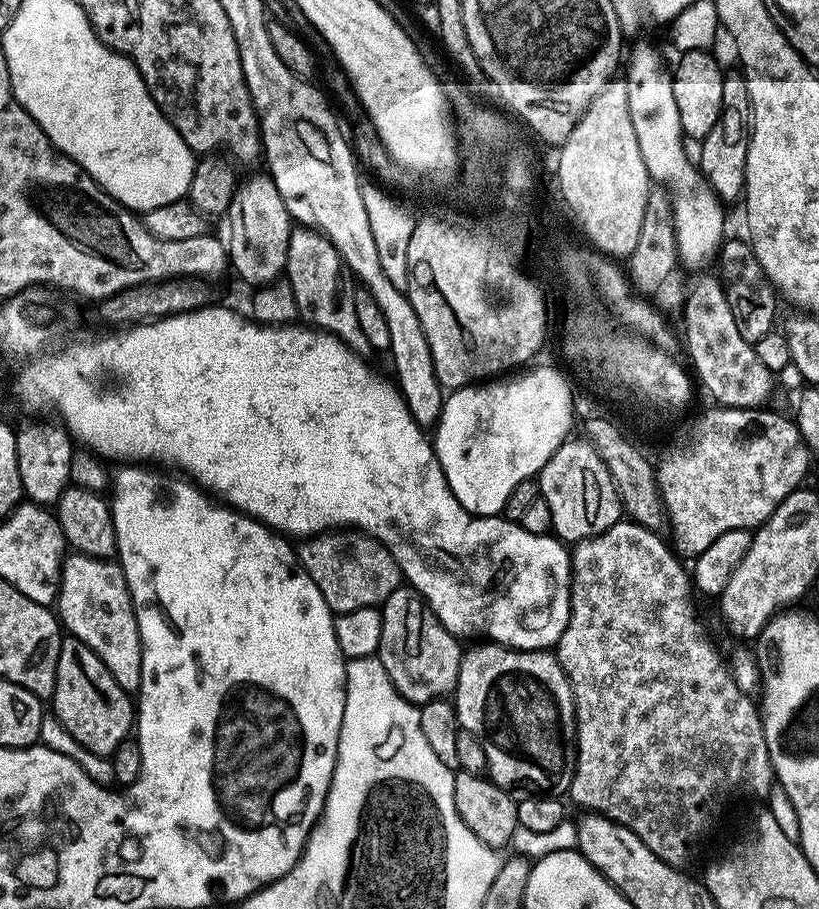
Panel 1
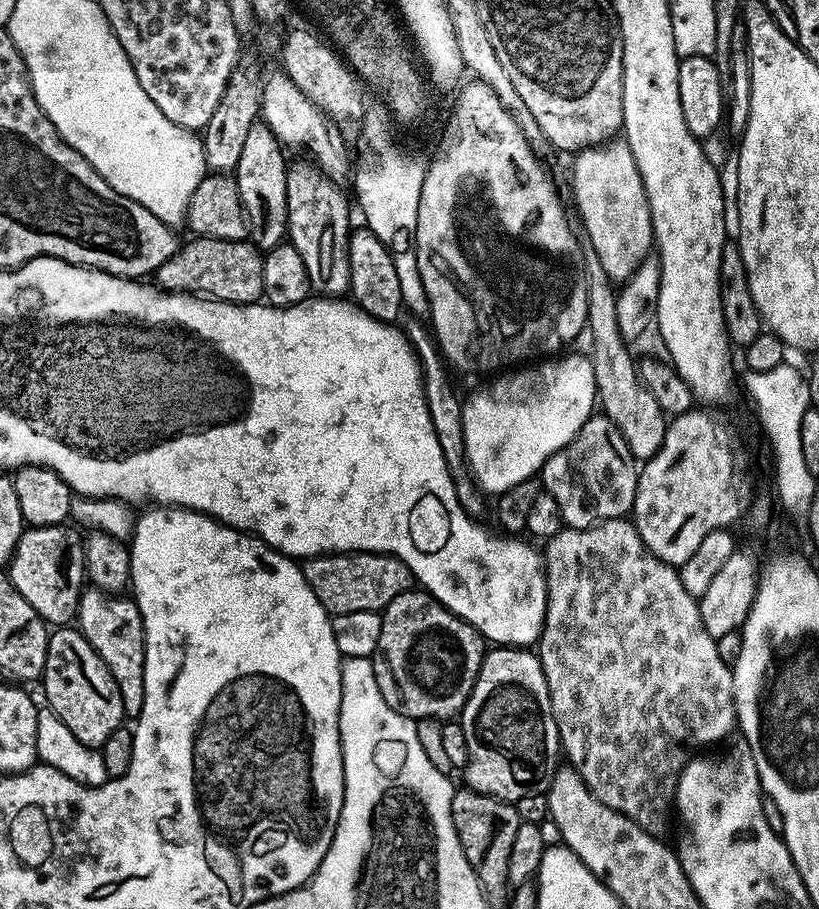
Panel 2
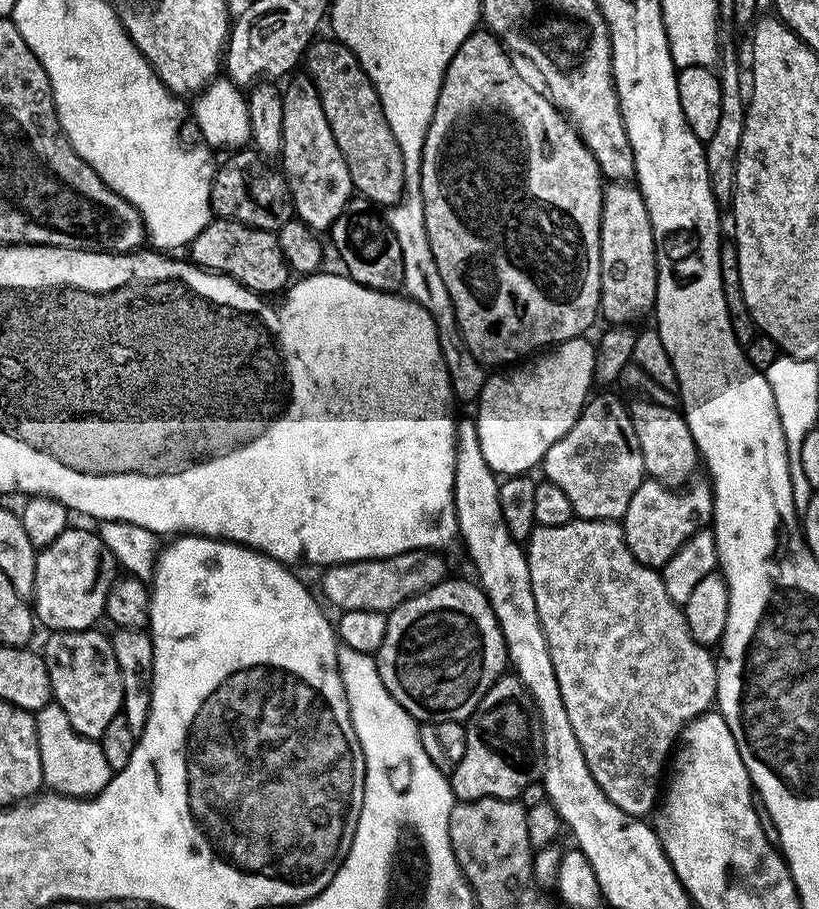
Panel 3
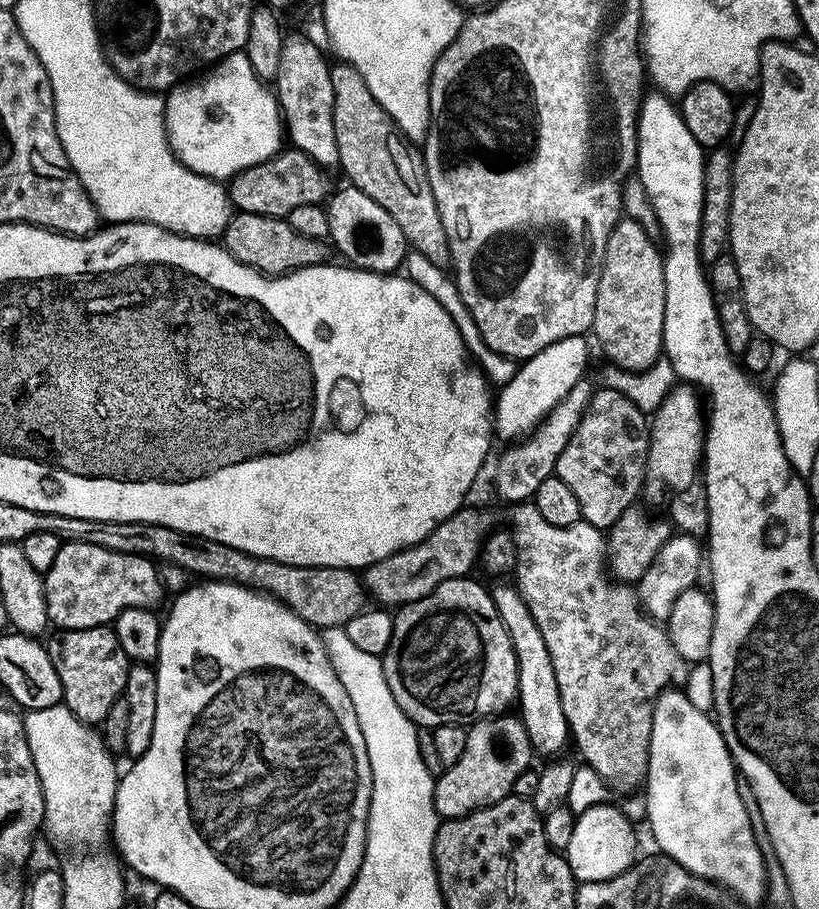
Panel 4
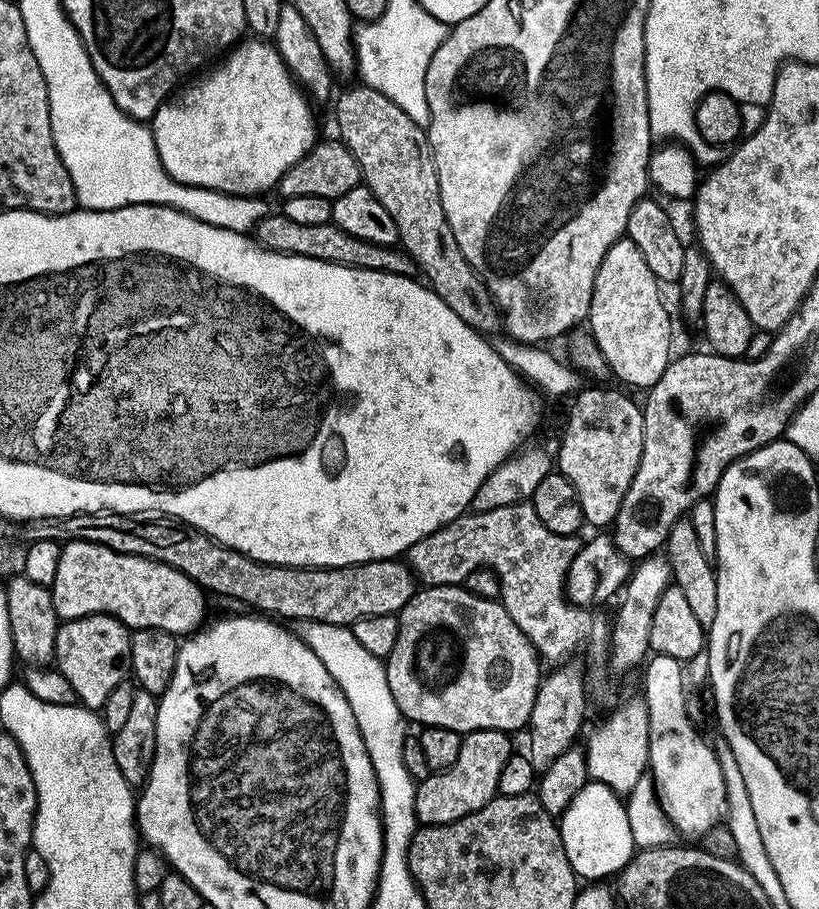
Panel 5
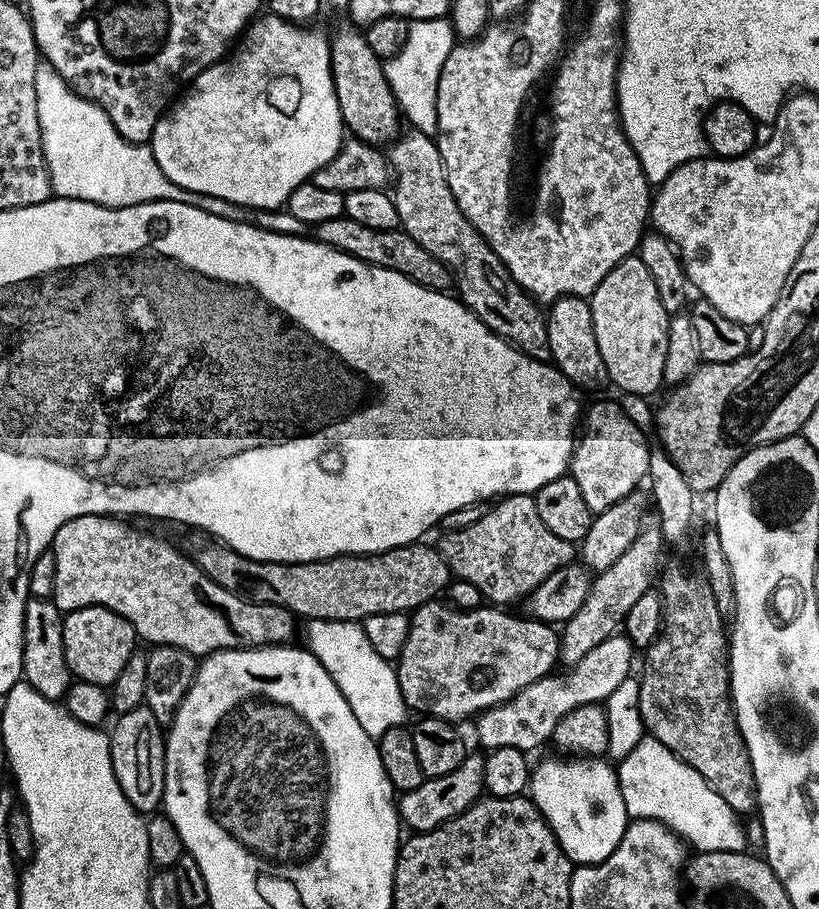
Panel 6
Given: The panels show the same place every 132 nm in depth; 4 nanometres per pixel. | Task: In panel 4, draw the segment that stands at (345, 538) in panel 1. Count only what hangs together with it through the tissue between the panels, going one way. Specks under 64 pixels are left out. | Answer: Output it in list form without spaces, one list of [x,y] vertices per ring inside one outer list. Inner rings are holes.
[[[465,506],[459,508],[446,522],[434,529],[422,542],[418,542],[409,548],[398,550],[370,567],[363,569],[362,583],[365,592],[377,605],[403,606],[430,594],[442,582],[450,578],[468,576],[473,564],[477,563],[480,554],[480,545],[484,543],[484,537],[488,535],[490,525],[488,516],[479,512],[476,508]]]

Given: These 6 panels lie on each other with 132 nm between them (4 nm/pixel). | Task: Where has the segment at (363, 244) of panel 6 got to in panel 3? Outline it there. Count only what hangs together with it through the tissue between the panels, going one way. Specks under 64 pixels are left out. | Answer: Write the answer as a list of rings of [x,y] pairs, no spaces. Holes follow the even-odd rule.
[[[214,218],[194,238],[190,245],[191,263],[205,268],[207,272],[217,272],[234,278],[252,292],[280,294],[290,283],[290,269],[282,250],[278,246],[276,232],[267,232],[261,228],[251,228],[237,220]],[[289,276],[289,277],[288,277]]]

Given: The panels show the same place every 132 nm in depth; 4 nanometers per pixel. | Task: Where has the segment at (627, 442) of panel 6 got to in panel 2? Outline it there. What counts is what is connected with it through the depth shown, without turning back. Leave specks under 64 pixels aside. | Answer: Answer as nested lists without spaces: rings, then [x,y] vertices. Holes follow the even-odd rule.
[[[594,414],[578,430],[575,440],[544,464],[542,488],[558,502],[567,527],[590,528],[602,520],[618,520],[631,513],[637,475],[637,461],[618,426],[605,414]]]

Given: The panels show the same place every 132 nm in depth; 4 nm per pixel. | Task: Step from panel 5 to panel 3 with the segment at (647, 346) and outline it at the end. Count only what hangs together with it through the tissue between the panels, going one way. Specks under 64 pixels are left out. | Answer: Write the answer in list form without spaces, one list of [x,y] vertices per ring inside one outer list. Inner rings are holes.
[[[612,182],[605,187],[604,201],[602,202],[602,218],[600,219],[600,310],[599,315],[604,316],[612,326],[628,326],[631,320],[644,316],[656,307],[656,247],[654,246],[654,234],[650,226],[650,214],[646,210],[646,202],[642,198],[639,187],[632,182]]]

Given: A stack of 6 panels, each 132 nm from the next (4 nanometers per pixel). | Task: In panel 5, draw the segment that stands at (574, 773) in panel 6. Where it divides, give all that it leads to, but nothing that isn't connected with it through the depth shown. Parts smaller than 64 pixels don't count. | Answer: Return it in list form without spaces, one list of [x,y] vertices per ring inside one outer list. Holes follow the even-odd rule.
[[[589,782],[558,820],[566,858],[577,877],[584,882],[600,882],[615,877],[632,861],[636,843],[630,830],[625,801],[608,785]]]

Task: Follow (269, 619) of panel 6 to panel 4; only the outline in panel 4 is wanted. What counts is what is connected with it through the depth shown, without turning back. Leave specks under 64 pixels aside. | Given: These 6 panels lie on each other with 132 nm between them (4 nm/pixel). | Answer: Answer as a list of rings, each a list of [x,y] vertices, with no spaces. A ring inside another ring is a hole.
[[[64,542],[54,558],[54,566],[43,573],[44,593],[48,619],[57,629],[65,628],[102,628],[111,625],[118,614],[127,608],[157,607],[156,603],[164,596],[164,584],[160,581],[160,572],[147,556],[135,556],[132,552],[115,552],[102,546],[86,542]]]

